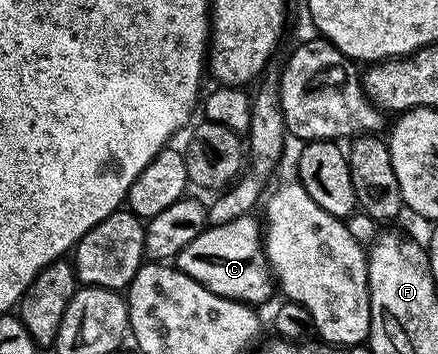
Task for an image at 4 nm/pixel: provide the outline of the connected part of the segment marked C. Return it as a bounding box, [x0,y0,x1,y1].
[176,215,276,306]

